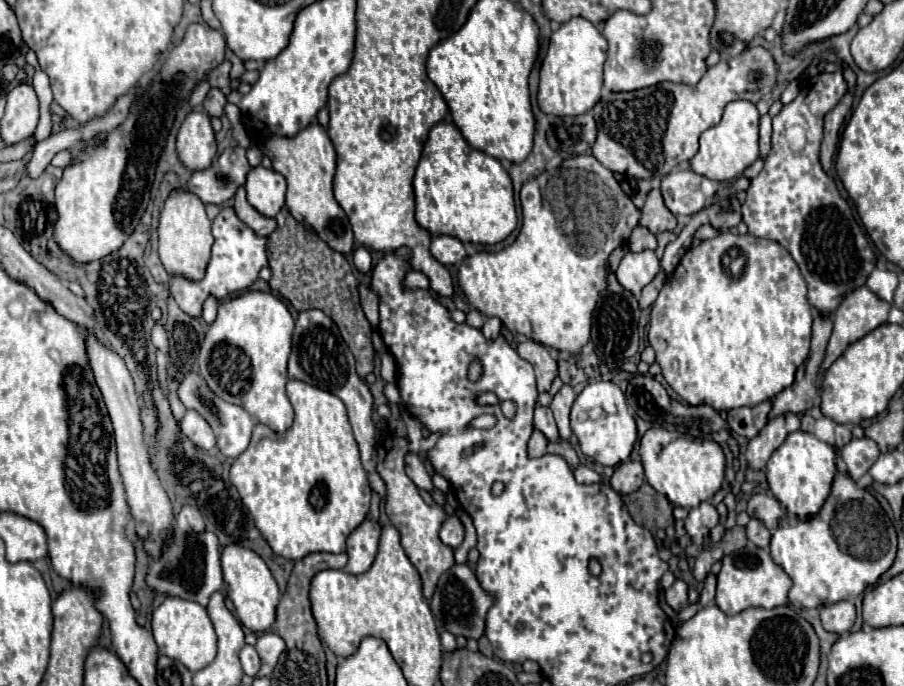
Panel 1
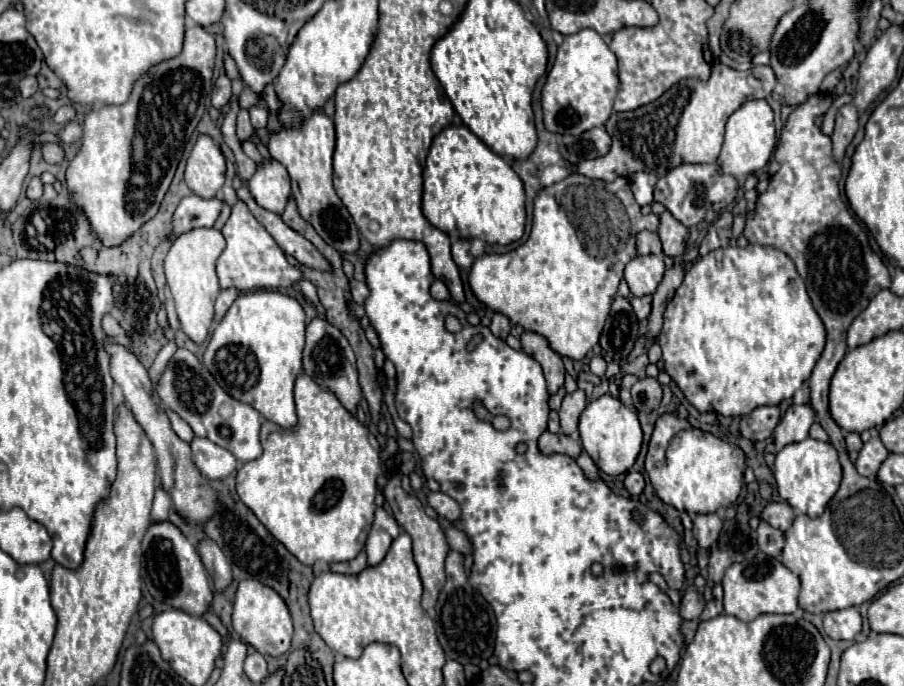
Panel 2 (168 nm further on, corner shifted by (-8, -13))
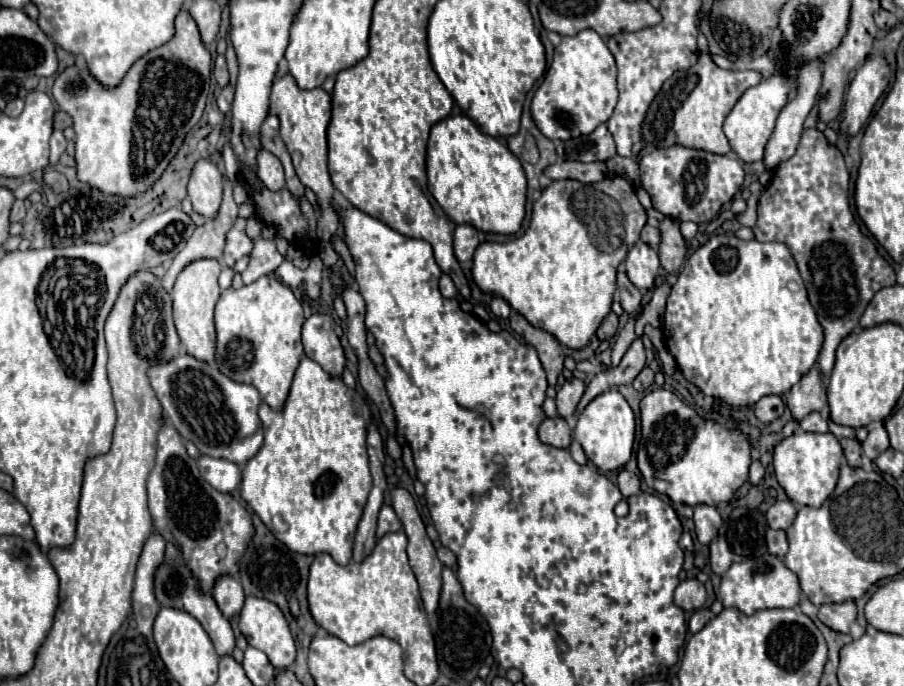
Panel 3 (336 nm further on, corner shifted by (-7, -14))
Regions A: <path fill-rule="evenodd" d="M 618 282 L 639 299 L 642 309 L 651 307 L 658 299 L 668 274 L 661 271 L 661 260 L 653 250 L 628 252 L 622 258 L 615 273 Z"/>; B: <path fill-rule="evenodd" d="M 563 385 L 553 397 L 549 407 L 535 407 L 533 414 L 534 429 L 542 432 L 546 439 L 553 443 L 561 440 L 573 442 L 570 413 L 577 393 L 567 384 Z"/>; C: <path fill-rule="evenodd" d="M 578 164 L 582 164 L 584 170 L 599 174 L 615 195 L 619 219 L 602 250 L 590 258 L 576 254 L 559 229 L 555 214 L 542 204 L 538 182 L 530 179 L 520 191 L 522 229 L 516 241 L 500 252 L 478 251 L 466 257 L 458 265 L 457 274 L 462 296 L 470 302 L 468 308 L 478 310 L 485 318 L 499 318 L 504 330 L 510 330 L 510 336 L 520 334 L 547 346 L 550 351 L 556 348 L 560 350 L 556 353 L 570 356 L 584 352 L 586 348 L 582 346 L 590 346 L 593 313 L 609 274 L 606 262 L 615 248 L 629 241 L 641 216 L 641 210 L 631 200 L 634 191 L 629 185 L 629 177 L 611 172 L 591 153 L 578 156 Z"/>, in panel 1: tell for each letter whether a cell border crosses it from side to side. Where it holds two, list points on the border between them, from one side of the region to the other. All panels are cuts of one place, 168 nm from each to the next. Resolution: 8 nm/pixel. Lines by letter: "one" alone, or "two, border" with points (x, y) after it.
A: two, border (660, 270), (641, 290), (639, 298)
B: two, border (549, 407), (555, 423), (561, 439)
C: one

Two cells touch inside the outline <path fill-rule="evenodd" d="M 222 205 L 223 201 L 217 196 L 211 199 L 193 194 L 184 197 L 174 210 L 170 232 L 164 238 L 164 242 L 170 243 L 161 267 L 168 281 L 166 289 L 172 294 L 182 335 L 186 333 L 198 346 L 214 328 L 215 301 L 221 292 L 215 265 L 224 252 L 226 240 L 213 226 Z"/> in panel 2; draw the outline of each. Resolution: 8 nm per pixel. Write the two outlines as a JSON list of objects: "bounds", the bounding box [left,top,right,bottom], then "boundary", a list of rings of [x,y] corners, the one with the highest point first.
[{"bounds":[164,194,223,243],"boundary":[[[193,194],[184,197],[174,210],[171,229],[164,242],[171,243],[192,229],[213,228],[222,205],[223,201],[217,196],[211,199],[202,199]]]},{"bounds":[161,228,226,346],"boundary":[[[213,228],[192,229],[184,232],[170,243],[170,249],[165,255],[161,267],[166,273],[168,286],[171,292],[175,311],[181,327],[181,333],[188,335],[194,343],[201,346],[206,337],[211,335],[214,328],[215,301],[221,292],[215,265],[225,249],[226,240],[222,233]]]}]

